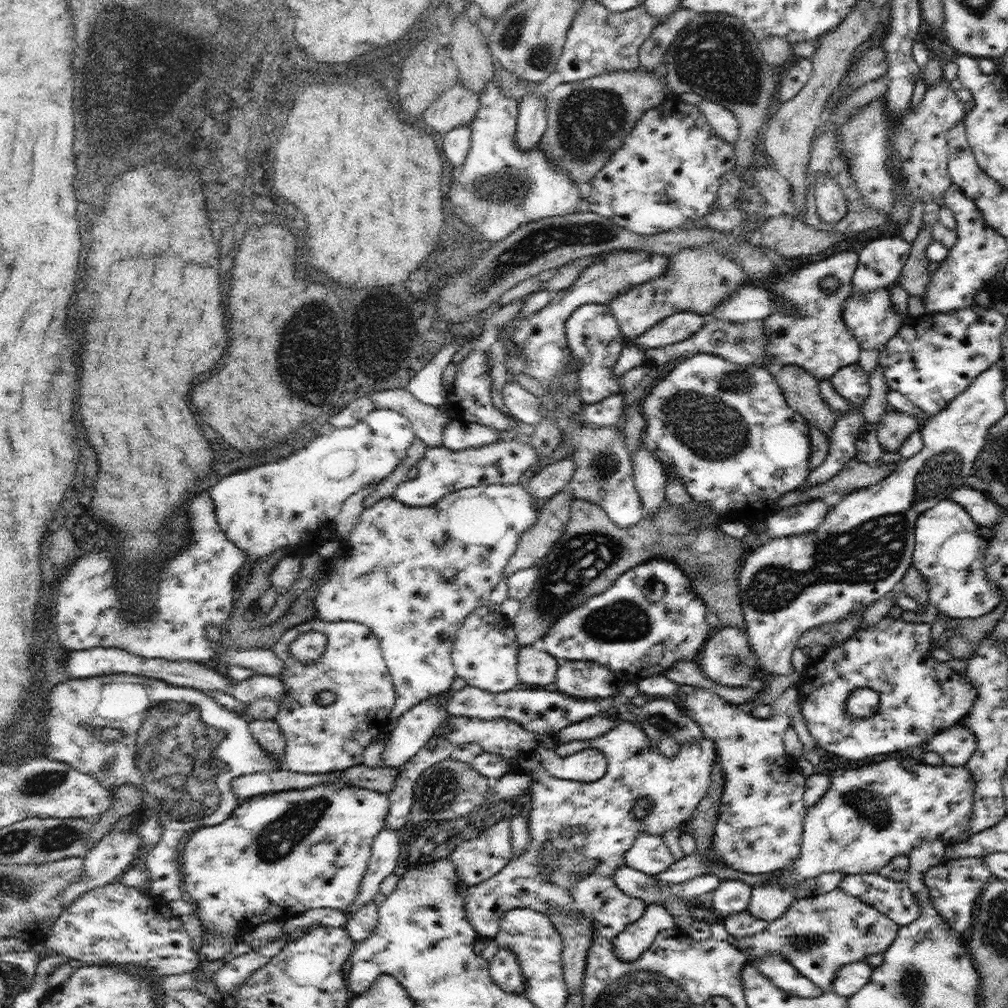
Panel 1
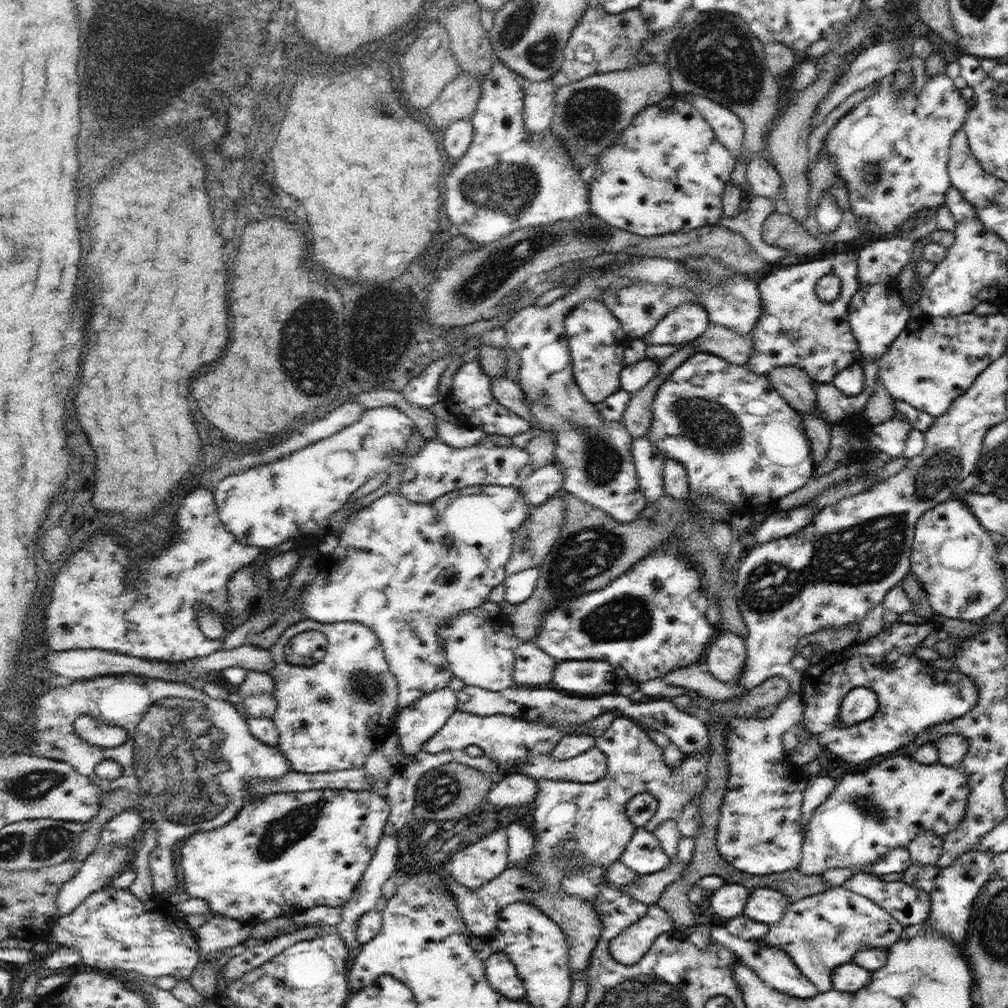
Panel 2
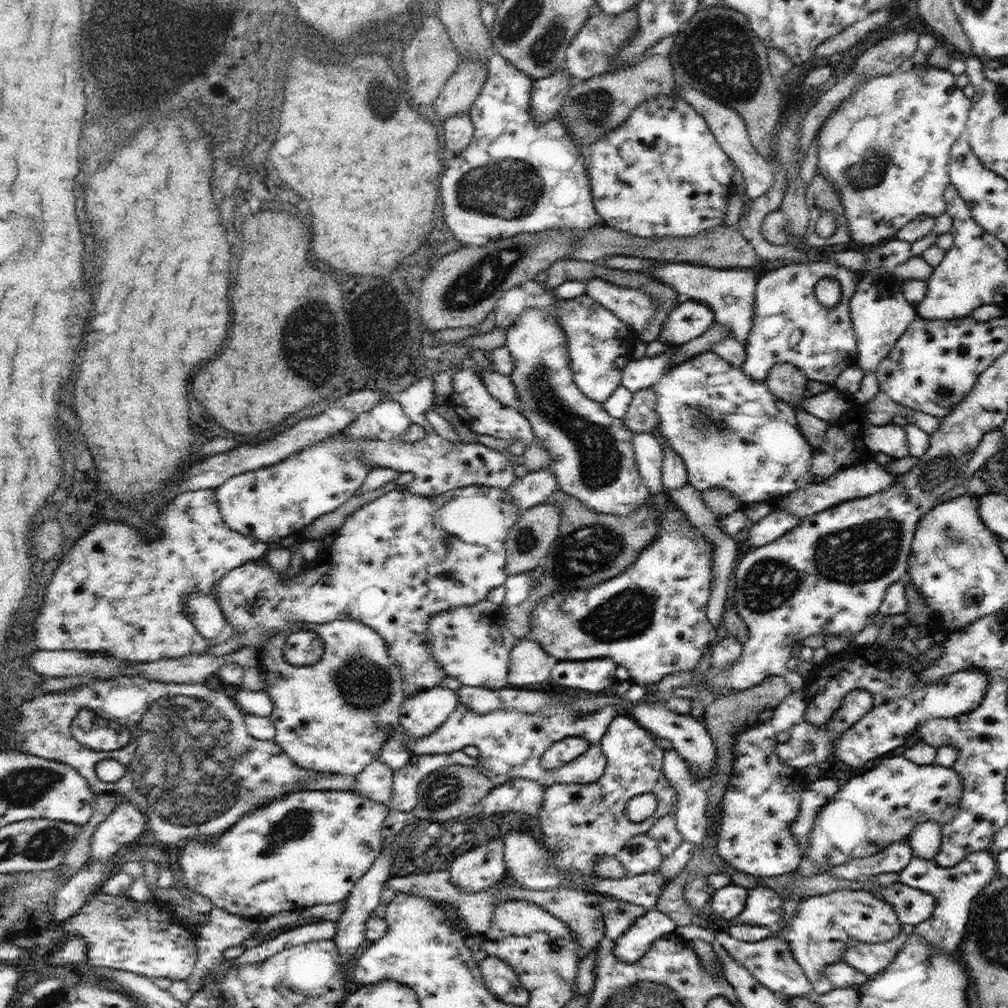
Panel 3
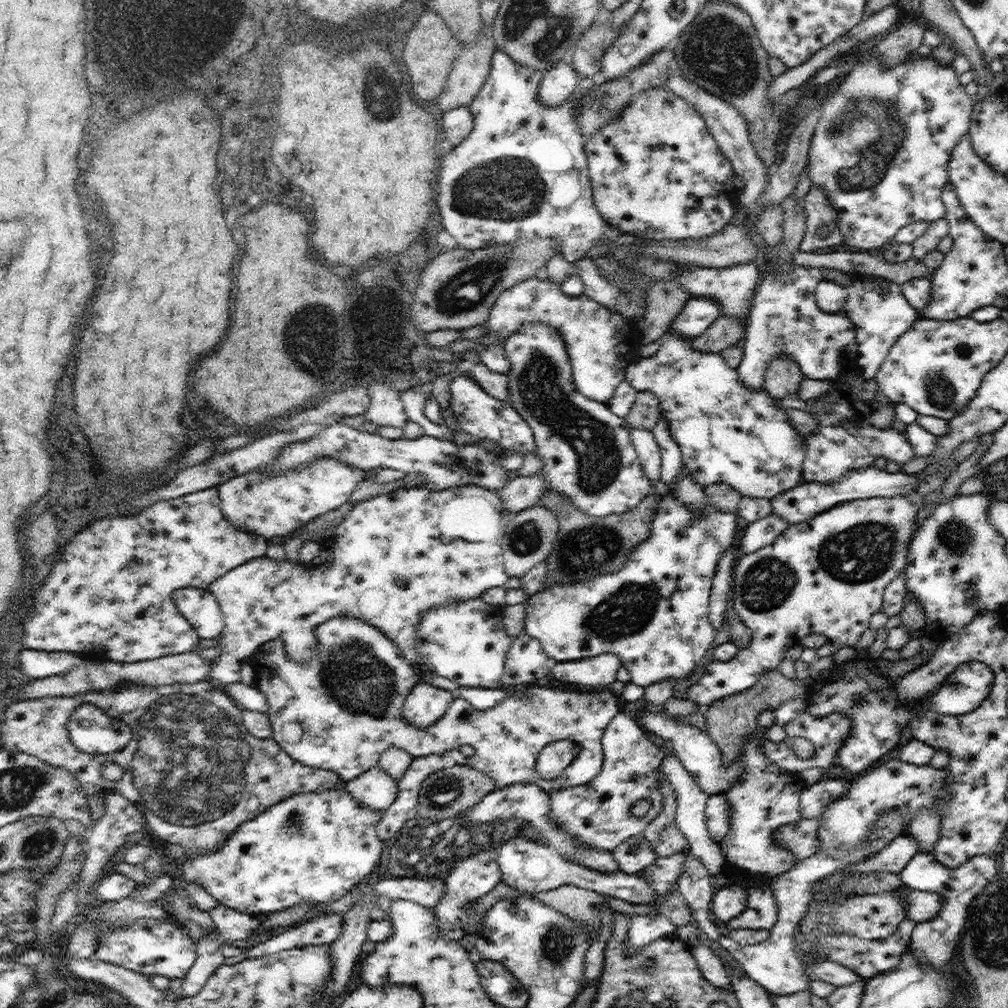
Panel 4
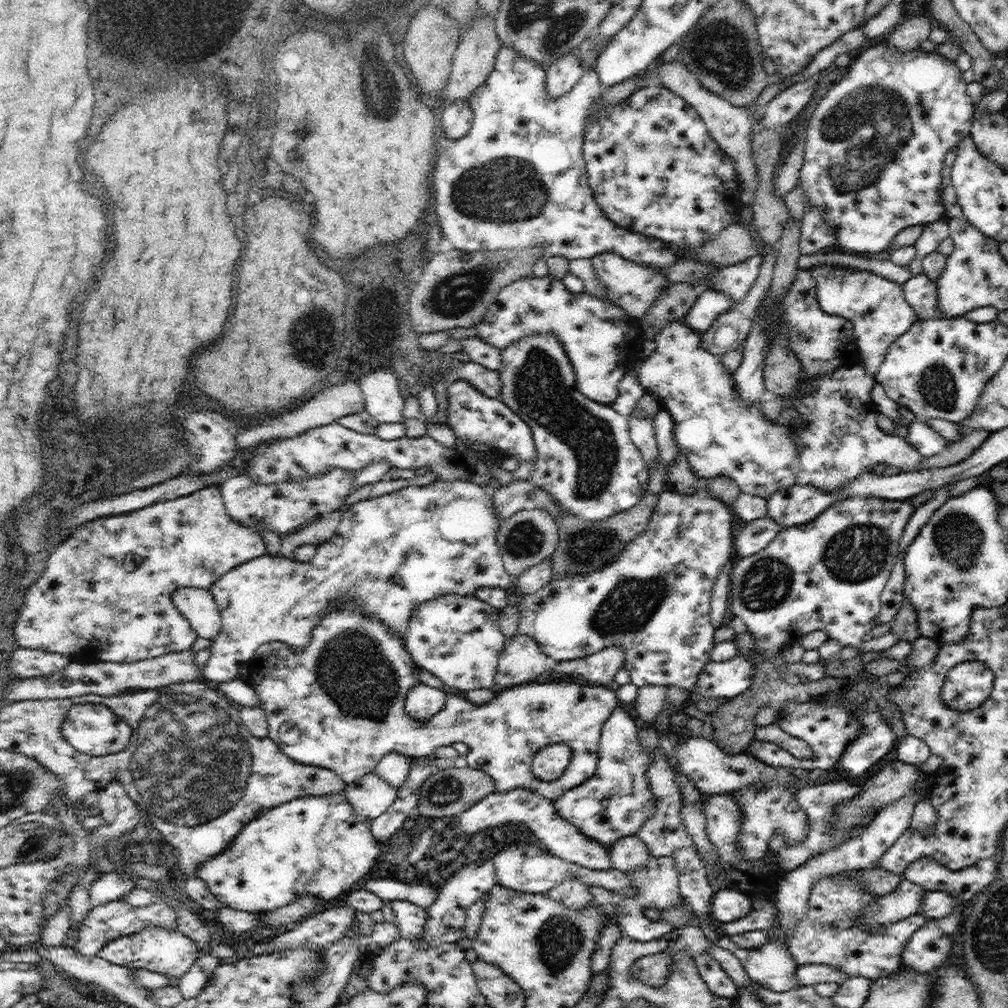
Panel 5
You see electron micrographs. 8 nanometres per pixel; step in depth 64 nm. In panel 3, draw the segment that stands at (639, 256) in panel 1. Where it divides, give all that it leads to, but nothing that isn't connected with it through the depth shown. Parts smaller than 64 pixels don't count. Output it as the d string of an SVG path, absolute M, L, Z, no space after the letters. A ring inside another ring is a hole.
M653 262L653 268L649 268L647 276L653 280L665 282L677 290L681 296L681 302L697 300L711 308L715 324L725 324L733 330L735 338L739 342L747 342L751 324L753 324L753 312L755 312L755 288L757 278L753 270L719 270L709 266L697 266L697 264L679 264L679 262ZM529 308L515 324L505 330L505 336L505 348L513 358L513 372L509 378L515 386L519 414L527 418L527 424L533 428L535 438L539 438L549 450L549 472L557 480L557 490L563 490L571 498L577 498L583 506L597 514L613 514L615 518L625 518L627 514L633 514L651 496L637 470L631 442L633 432L625 426L623 420L611 418L601 404L595 404L575 386L567 338L555 314L551 310Z

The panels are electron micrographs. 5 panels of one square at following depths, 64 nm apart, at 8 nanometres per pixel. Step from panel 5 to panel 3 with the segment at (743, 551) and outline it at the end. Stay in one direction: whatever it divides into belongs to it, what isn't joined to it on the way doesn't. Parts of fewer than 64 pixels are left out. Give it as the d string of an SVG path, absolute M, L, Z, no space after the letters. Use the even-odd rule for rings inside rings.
M773 510L771 514L767 514L765 518L761 518L759 522L755 522L751 526L745 550L767 546L773 540L777 540L779 536L785 536L797 524L799 524L799 518L795 514L789 514L787 510ZM749 544L751 544L751 548L749 548Z

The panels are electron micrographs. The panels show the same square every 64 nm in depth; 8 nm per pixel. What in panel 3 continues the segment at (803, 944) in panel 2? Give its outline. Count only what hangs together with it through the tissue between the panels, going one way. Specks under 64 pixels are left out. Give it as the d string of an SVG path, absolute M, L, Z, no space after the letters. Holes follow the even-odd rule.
M835 890L829 894L817 894L799 902L797 916L791 916L789 926L779 934L783 942L791 946L793 958L803 968L807 980L813 986L813 992L827 994L833 990L833 984L823 976L823 970L843 958L845 948L851 942L865 944L883 944L895 938L901 932L901 922L889 902L883 900L883 894L871 894L863 890Z

